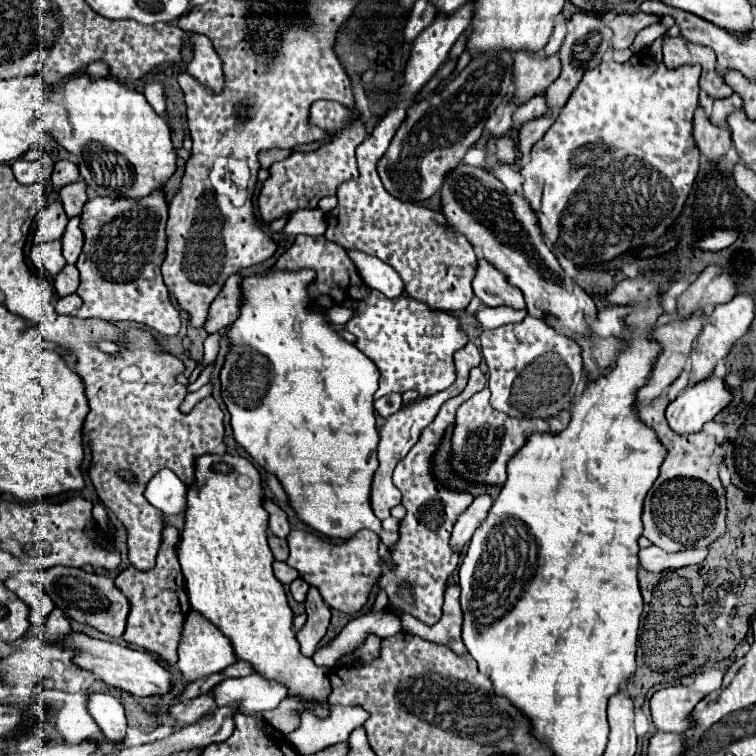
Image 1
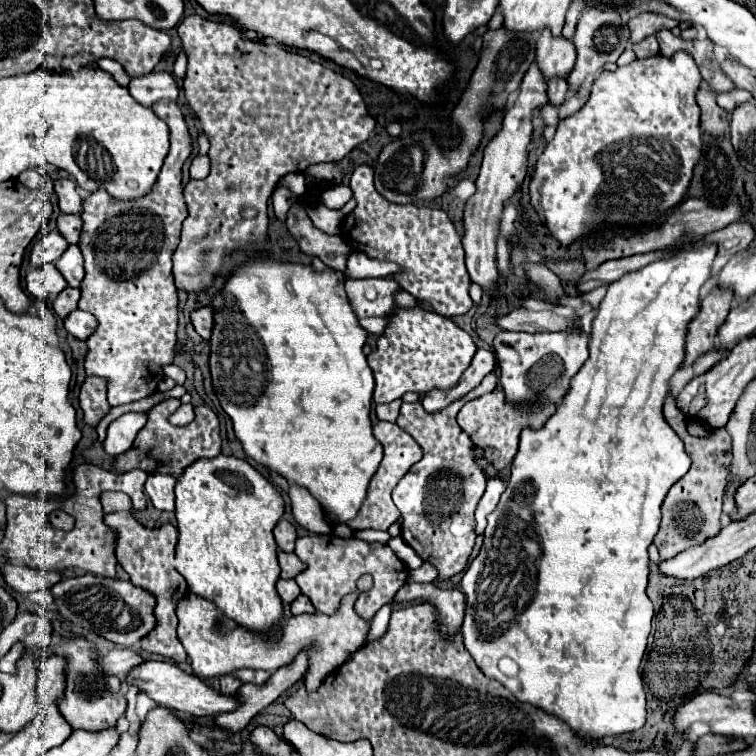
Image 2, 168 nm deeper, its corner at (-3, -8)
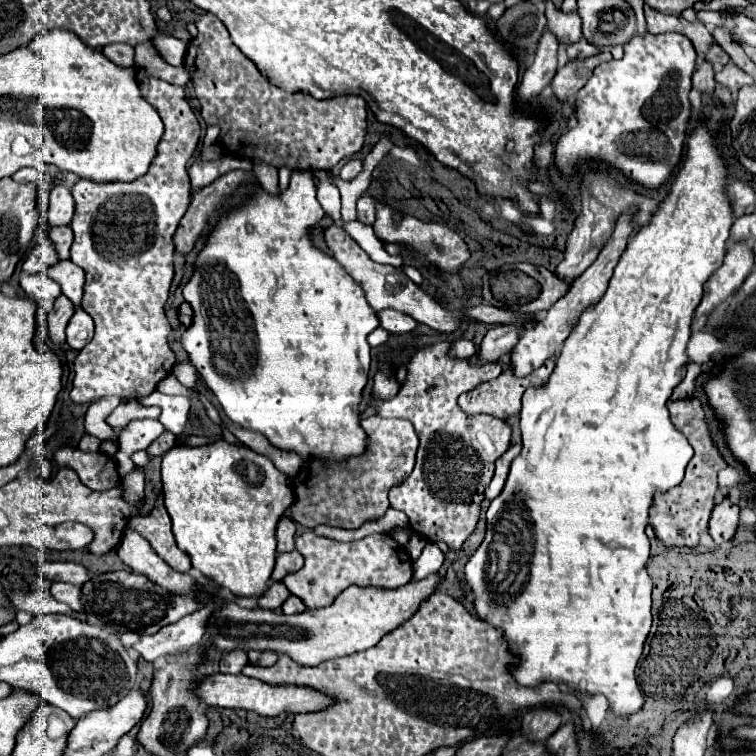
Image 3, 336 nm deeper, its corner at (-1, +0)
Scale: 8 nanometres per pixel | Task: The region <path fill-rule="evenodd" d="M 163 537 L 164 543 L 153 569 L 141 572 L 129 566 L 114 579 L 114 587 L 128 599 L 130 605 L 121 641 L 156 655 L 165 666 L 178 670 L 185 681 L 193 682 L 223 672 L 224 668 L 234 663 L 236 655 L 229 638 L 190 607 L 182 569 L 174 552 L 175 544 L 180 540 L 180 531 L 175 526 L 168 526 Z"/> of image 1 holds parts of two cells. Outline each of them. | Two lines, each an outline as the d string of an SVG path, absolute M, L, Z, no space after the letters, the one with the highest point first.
M175 526L164 530L164 543L157 554L156 565L149 571L139 571L133 566L121 571L114 579L114 587L128 599L130 605L126 629L121 641L126 645L144 649L156 655L165 666L175 668L178 660L178 646L181 641L186 617L191 612L187 598L182 569L174 552L179 543L180 531Z
M195 610L186 617L181 641L178 646L178 660L175 670L178 670L181 677L187 682L193 682L203 677L208 677L217 672L223 672L236 660L233 646L230 646L229 638L210 623L206 617Z

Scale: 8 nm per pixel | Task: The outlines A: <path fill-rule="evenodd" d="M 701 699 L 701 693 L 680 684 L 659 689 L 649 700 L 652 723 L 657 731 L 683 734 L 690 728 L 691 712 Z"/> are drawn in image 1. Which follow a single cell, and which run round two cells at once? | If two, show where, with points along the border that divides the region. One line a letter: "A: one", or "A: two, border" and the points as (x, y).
A: one

